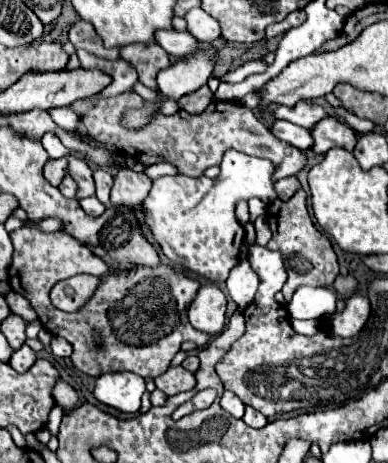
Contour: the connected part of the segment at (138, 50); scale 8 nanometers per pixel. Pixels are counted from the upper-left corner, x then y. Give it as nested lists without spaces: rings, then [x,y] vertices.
[[[155,42],[123,46],[121,58],[131,62],[137,68],[139,82],[143,82],[147,88],[153,88],[153,90],[157,88],[155,78],[157,78],[159,70],[163,70],[171,64],[169,54],[165,54],[165,50],[161,46],[157,46]]]

